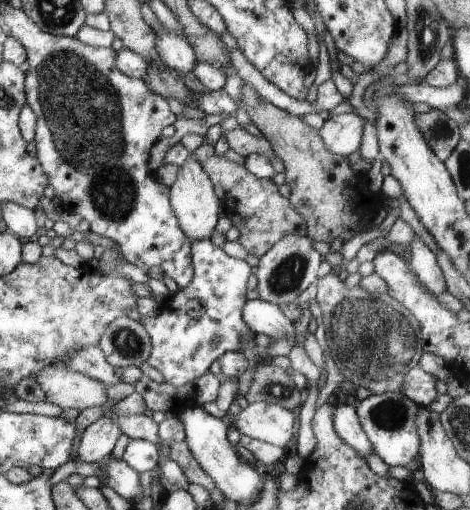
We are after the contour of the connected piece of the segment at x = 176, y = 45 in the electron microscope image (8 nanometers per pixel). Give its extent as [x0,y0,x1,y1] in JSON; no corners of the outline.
[154,27,197,73]

